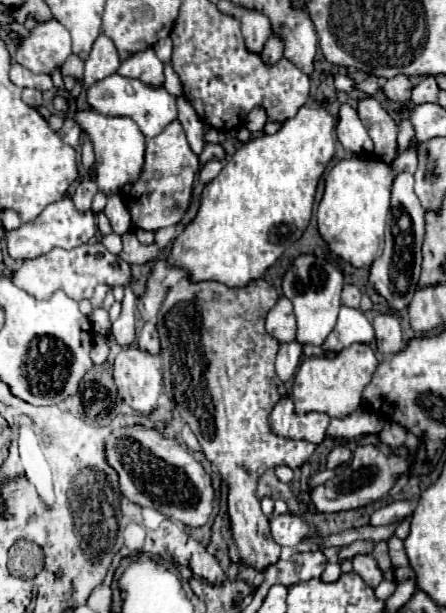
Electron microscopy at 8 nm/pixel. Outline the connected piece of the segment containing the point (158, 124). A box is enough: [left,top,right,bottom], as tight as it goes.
[87,75,177,137]

